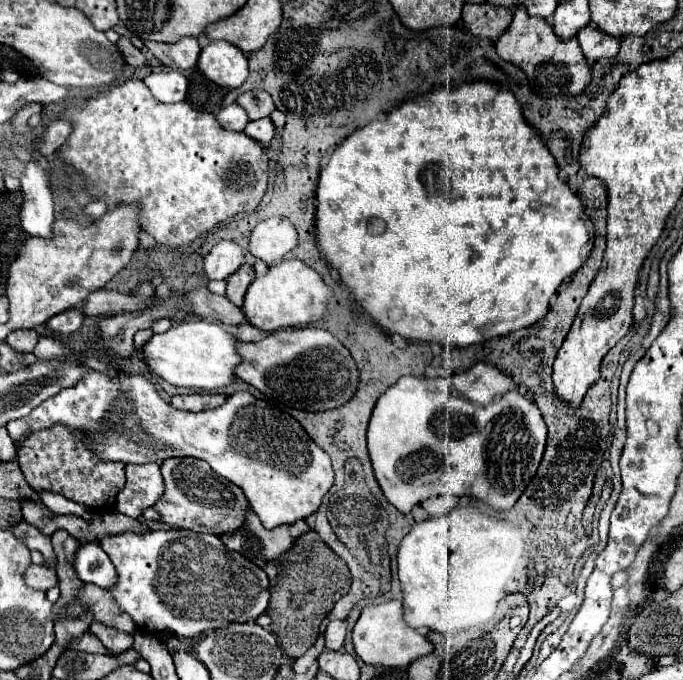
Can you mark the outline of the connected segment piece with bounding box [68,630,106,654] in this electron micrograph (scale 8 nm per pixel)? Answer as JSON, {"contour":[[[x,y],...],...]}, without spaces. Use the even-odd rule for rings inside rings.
{"contour":[[[90,630],[84,632],[80,638],[74,638],[72,642],[68,642],[68,648],[84,650],[84,652],[94,652],[94,654],[106,654],[106,648],[102,646],[102,642],[98,642],[98,638]]]}

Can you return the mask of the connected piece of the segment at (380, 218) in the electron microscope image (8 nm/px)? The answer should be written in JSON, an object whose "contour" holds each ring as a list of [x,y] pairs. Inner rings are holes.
{"contour":[[[472,82],[460,88],[430,92],[424,96],[424,104],[402,104],[386,120],[374,120],[354,130],[328,158],[316,190],[316,246],[328,266],[338,270],[340,282],[348,288],[352,300],[362,302],[358,308],[386,334],[398,334],[414,342],[438,342],[448,348],[468,348],[540,322],[548,314],[548,302],[562,280],[588,260],[592,248],[590,228],[592,222],[580,198],[558,178],[558,166],[550,150],[524,120],[516,98],[492,82]]]}

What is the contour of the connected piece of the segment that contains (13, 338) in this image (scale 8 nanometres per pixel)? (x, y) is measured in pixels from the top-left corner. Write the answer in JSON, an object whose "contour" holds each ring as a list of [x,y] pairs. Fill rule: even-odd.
{"contour":[[[12,330],[6,342],[18,352],[32,352],[38,342],[38,332],[36,330]]]}

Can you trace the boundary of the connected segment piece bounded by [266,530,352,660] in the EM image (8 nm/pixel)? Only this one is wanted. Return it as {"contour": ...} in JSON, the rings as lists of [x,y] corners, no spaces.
{"contour":[[[308,530],[302,534],[292,550],[284,552],[280,556],[280,566],[278,566],[278,576],[270,588],[270,604],[268,604],[268,616],[272,618],[272,632],[280,638],[282,652],[288,658],[300,658],[314,642],[316,642],[316,618],[312,626],[312,608],[314,600],[322,600],[322,594],[330,596],[332,600],[342,598],[348,594],[348,588],[352,584],[350,570],[342,558],[332,554],[324,542],[320,542],[320,536],[314,530]]]}

